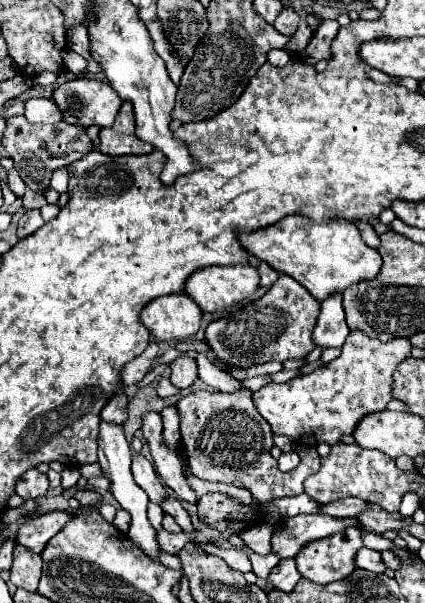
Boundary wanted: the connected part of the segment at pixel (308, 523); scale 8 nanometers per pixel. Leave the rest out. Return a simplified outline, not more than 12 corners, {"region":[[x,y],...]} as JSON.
{"region":[[328,515],[288,517],[284,531],[272,535],[272,553],[294,557],[308,543],[356,519]]}

